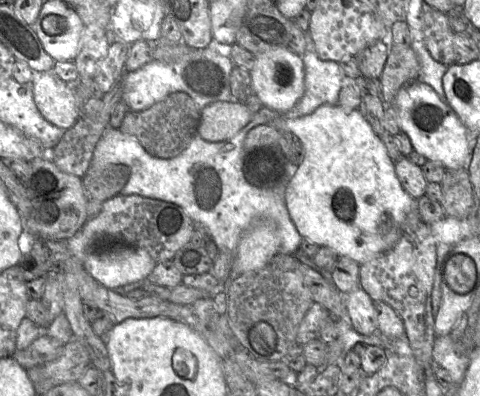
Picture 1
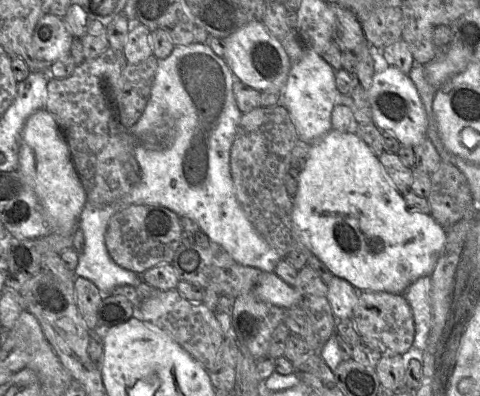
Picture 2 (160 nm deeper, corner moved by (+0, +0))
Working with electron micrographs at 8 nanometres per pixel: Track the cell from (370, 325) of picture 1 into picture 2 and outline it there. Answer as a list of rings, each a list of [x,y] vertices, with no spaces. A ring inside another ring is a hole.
[[[334,276],[328,285],[327,299],[337,319],[352,319],[360,291],[347,280]]]

